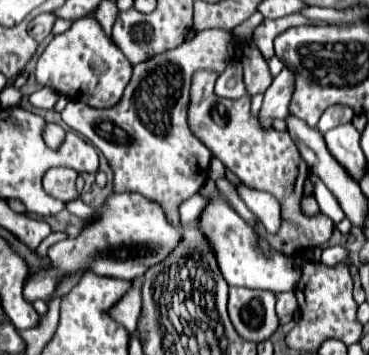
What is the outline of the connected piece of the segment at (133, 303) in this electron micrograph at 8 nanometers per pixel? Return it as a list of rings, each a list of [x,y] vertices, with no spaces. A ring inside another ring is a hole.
[[[132,281],[130,293],[128,293],[126,297],[122,297],[122,303],[118,301],[118,305],[114,305],[114,309],[110,309],[110,315],[112,315],[118,323],[122,323],[130,333],[134,333],[140,311],[142,311],[140,281]]]

